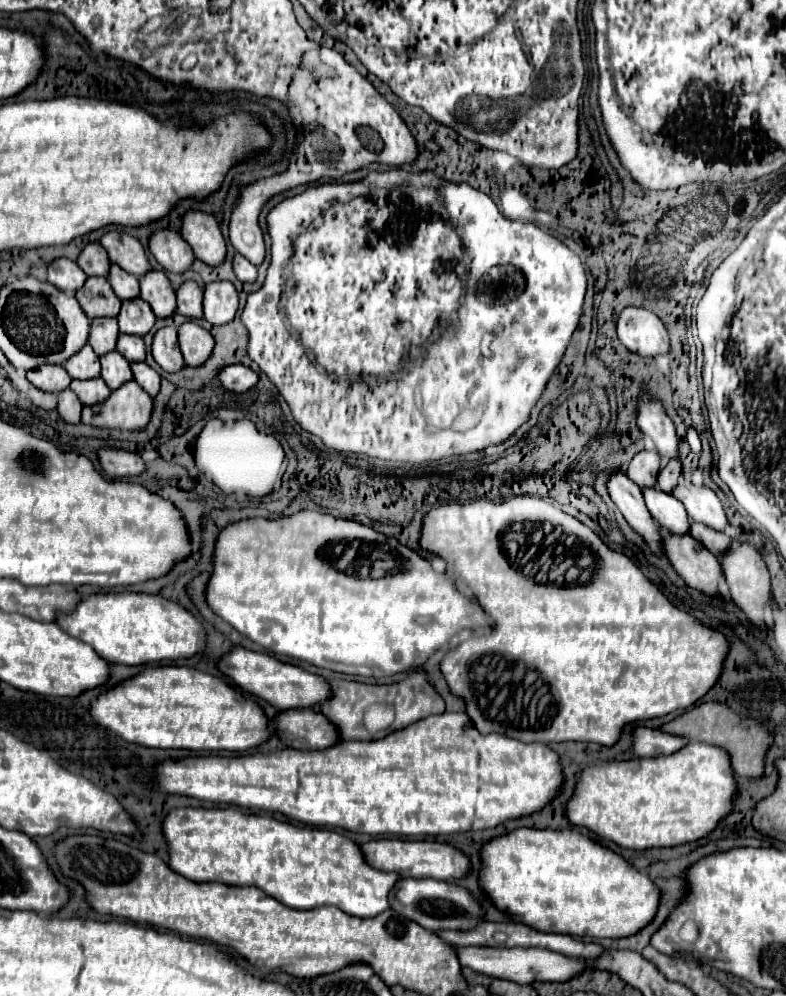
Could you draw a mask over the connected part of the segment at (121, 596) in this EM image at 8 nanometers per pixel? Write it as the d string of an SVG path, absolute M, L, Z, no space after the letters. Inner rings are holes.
M110 592L86 596L70 616L62 614L62 618L58 618L58 626L70 636L90 644L112 664L142 666L160 660L192 658L206 648L204 626L182 606L152 594Z

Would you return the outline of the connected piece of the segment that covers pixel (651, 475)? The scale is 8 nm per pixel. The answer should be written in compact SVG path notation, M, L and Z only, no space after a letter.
M642 450L632 458L628 466L628 476L638 486L656 486L656 476L660 466L662 466L662 458L658 456L656 450Z

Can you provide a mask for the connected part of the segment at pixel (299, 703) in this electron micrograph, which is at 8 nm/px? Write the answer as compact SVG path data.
M234 648L230 656L226 656L220 662L220 670L230 676L242 690L270 702L272 706L280 708L280 710L296 710L296 708L316 708L322 702L332 698L332 688L330 684L316 676L310 674L298 666L280 662L268 654L260 654L260 652L250 652L244 648Z

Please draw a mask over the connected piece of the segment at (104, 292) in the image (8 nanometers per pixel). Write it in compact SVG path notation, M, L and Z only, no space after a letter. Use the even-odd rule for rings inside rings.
M88 278L86 284L76 292L76 300L80 302L88 318L116 318L122 306L122 300L114 296L114 290L110 288L106 278Z

